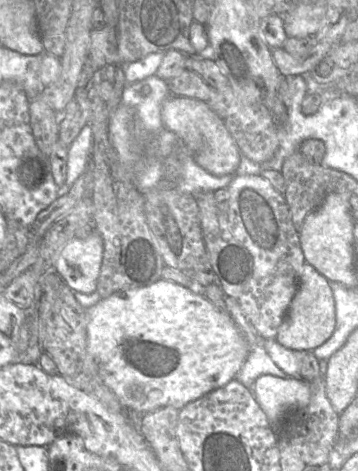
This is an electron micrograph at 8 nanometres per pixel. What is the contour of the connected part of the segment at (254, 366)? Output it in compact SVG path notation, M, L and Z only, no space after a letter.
M262 339L250 345L249 353L235 378L247 388L252 388L255 380L261 375L293 378L293 376L288 376L272 361L264 348Z

